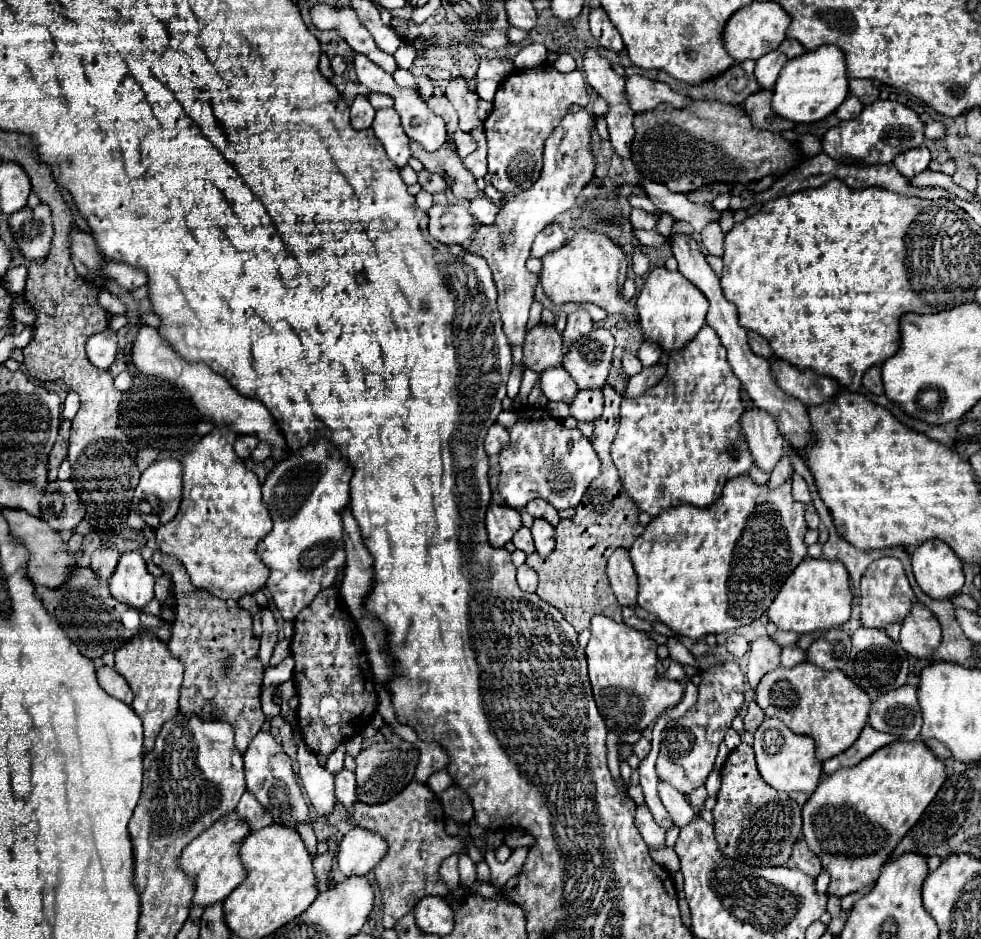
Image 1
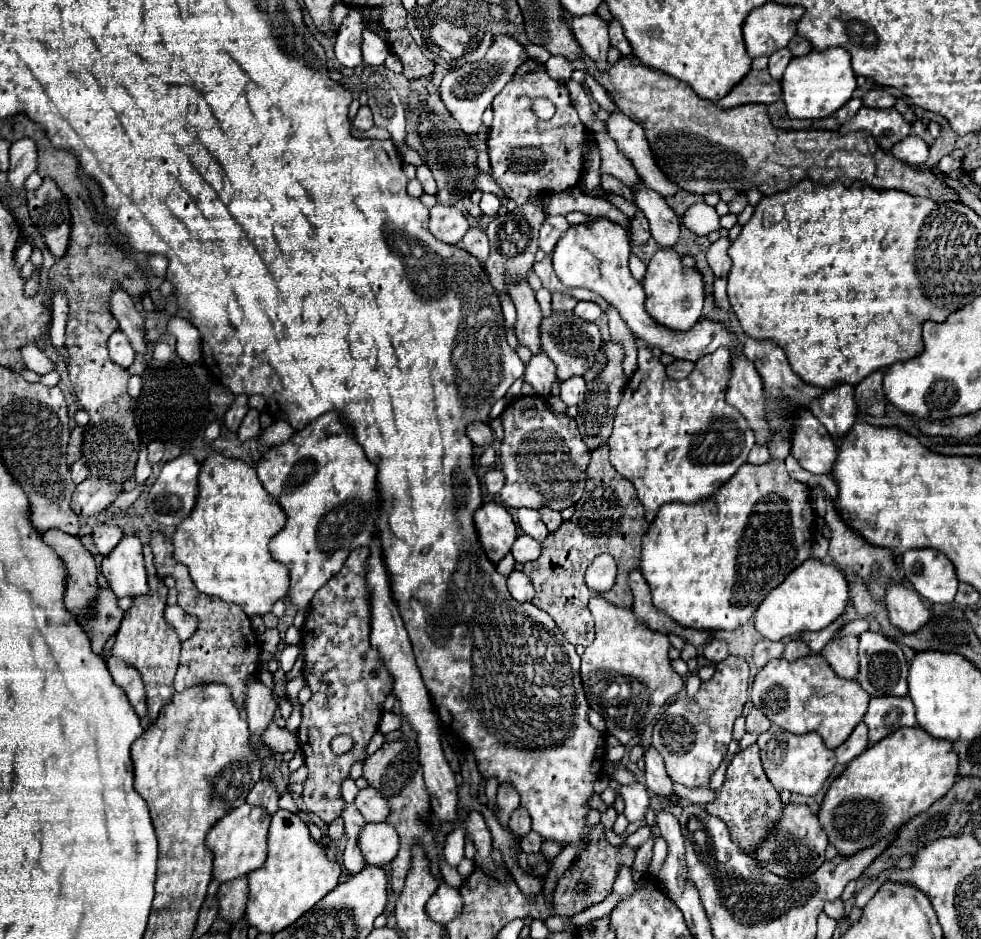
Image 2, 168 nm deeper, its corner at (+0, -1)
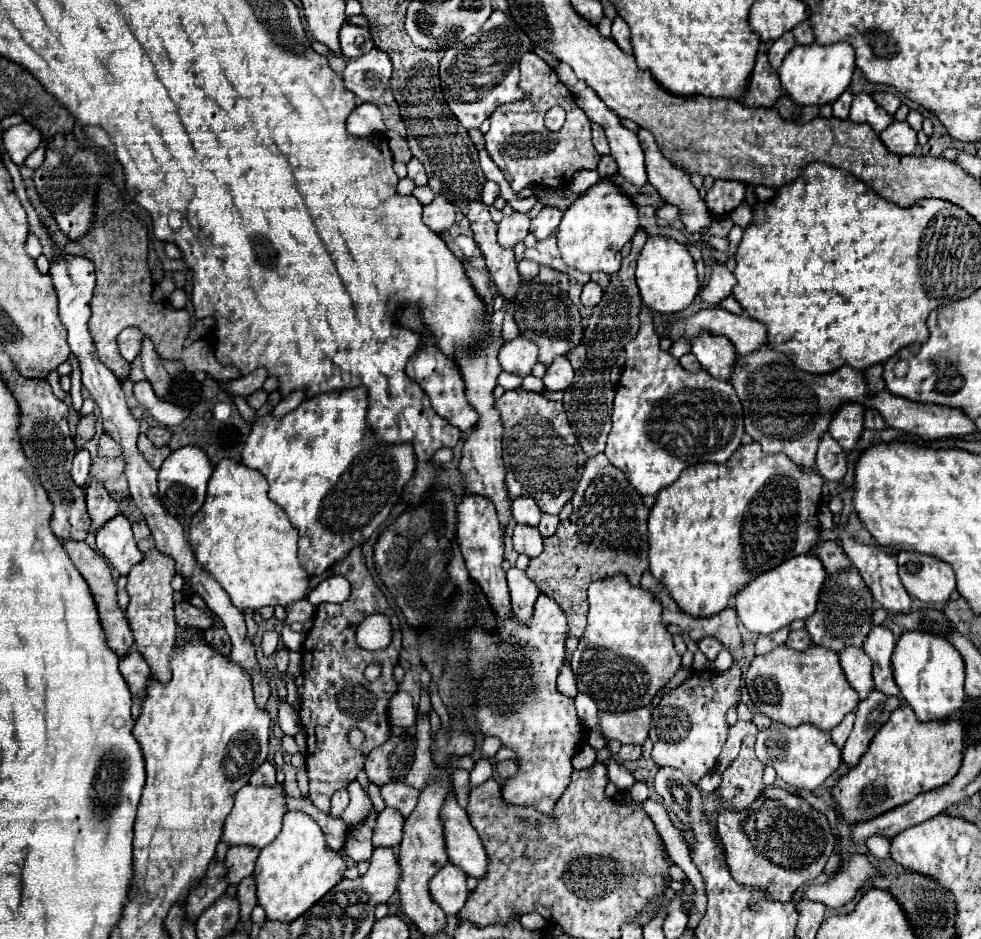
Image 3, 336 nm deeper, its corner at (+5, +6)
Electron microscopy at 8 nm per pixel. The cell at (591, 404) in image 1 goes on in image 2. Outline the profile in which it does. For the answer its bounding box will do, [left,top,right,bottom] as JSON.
[560,377,586,407]

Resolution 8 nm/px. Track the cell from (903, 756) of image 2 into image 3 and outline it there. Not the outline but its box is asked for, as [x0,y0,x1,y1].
[833,704,963,824]

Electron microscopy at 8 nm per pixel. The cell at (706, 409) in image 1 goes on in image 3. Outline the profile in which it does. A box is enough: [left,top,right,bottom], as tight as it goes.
[605,308,745,496]

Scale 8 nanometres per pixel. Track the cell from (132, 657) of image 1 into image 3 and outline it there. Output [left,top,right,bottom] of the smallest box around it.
[127,536,177,682]

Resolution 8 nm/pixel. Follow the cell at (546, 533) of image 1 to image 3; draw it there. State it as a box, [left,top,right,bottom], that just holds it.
[513,496,541,526]

